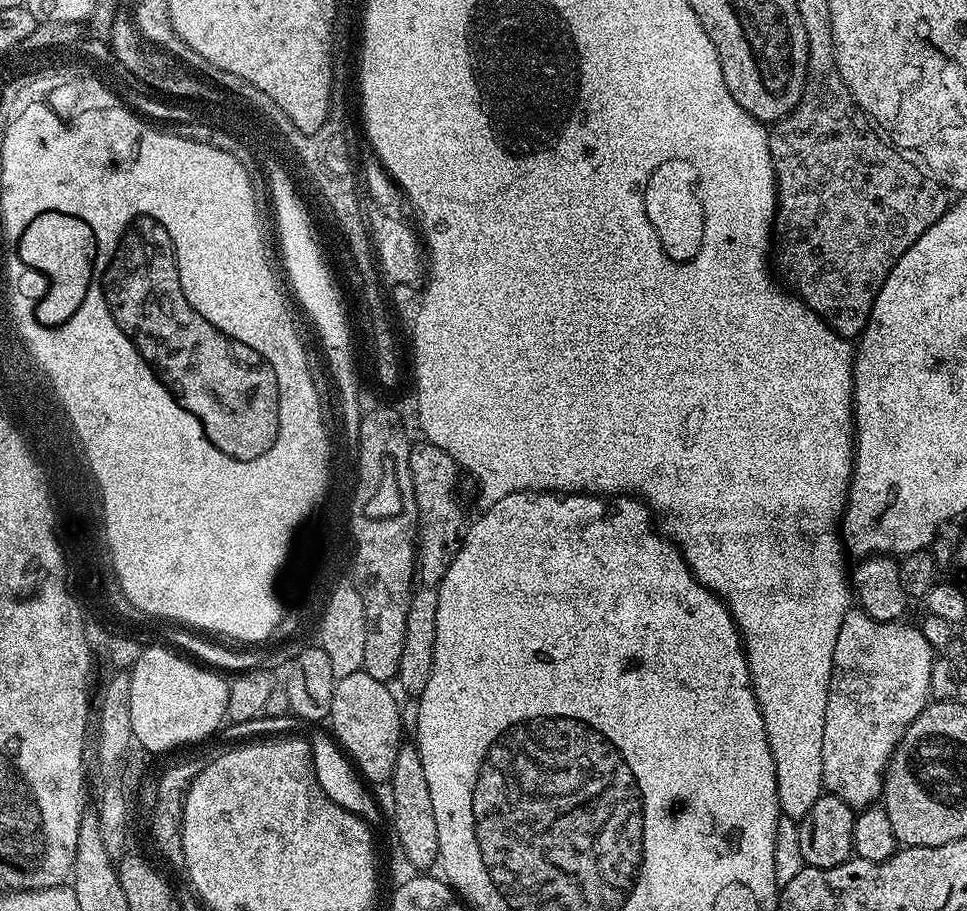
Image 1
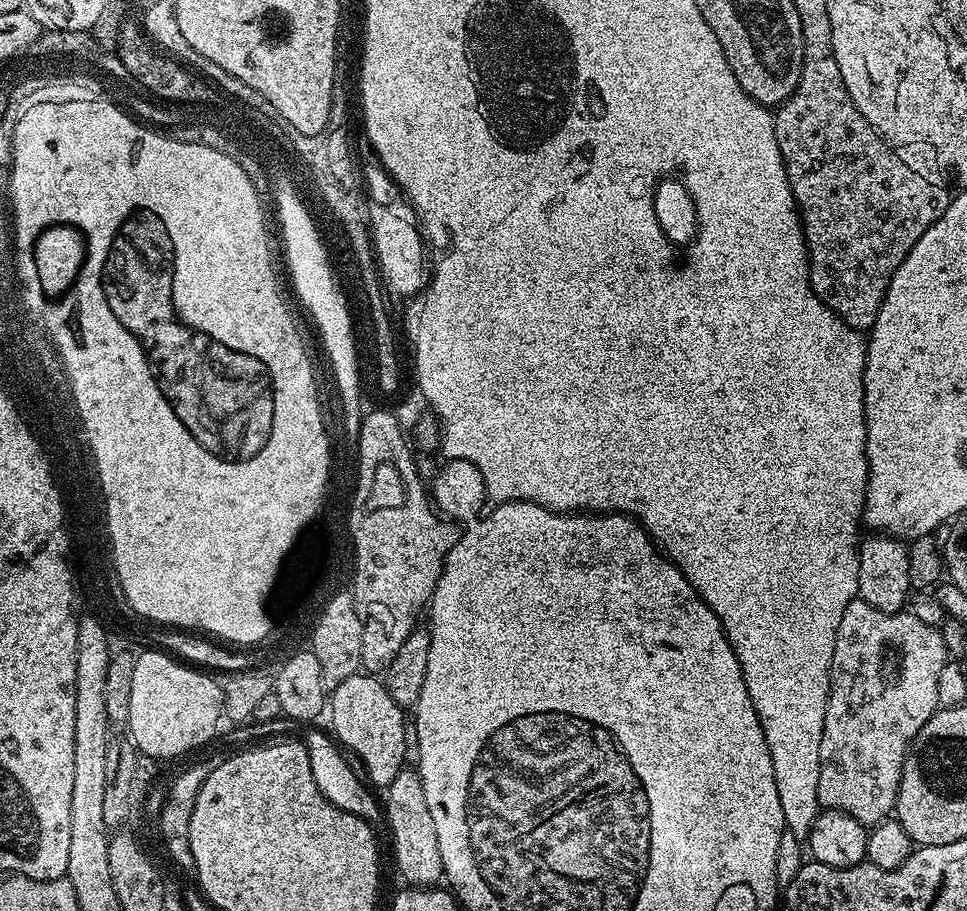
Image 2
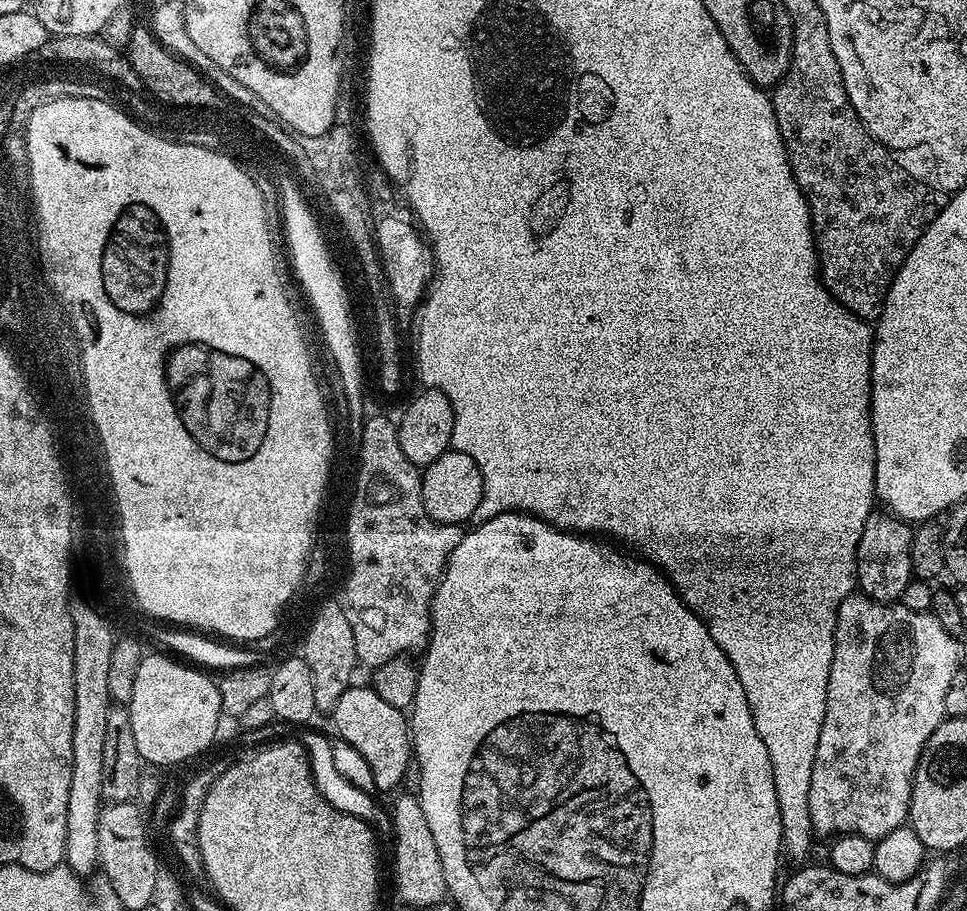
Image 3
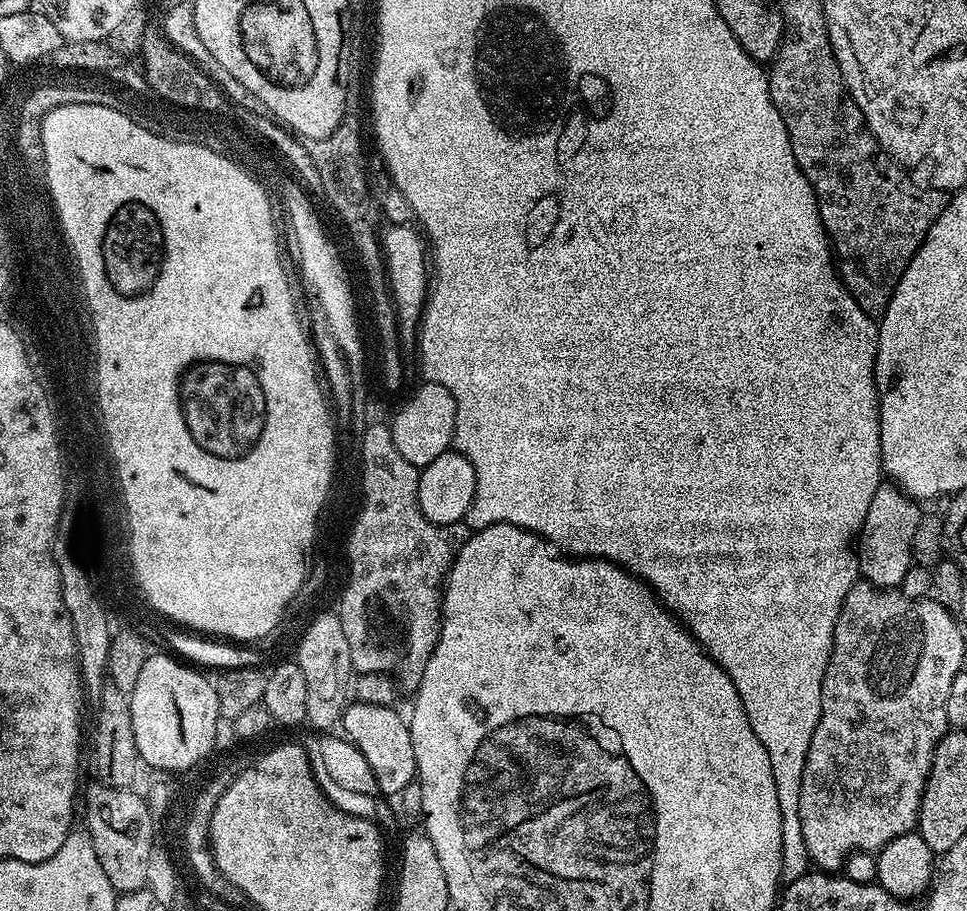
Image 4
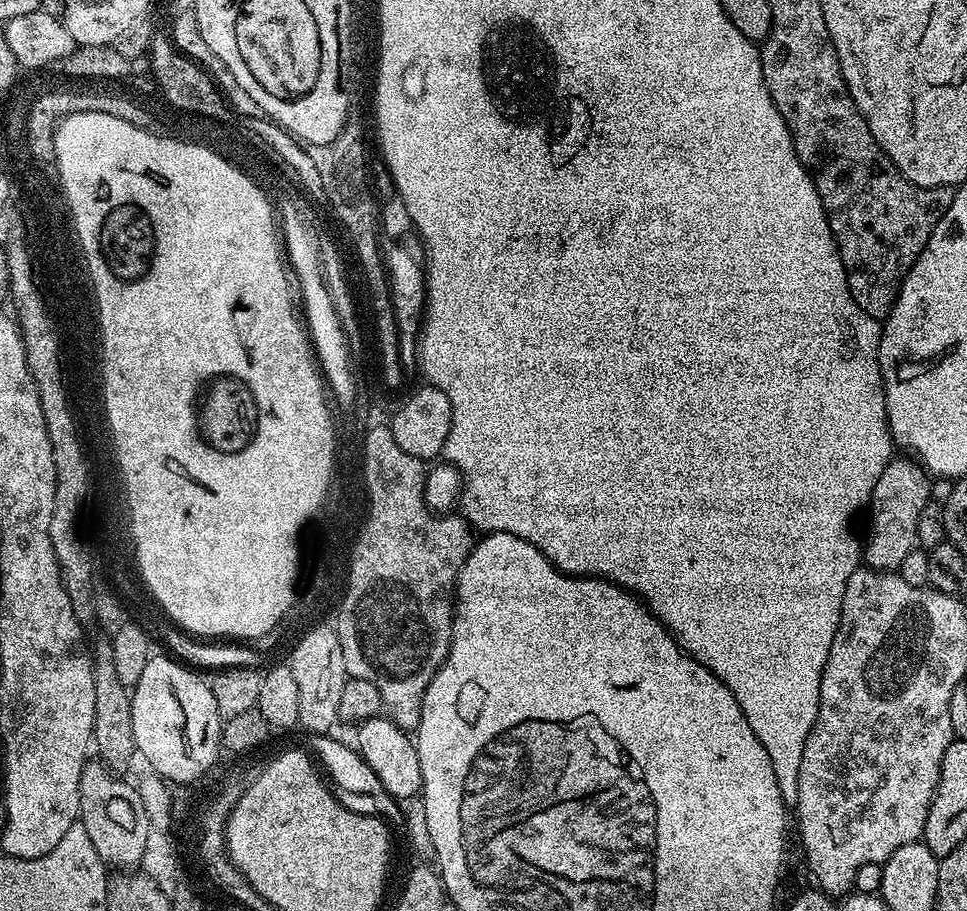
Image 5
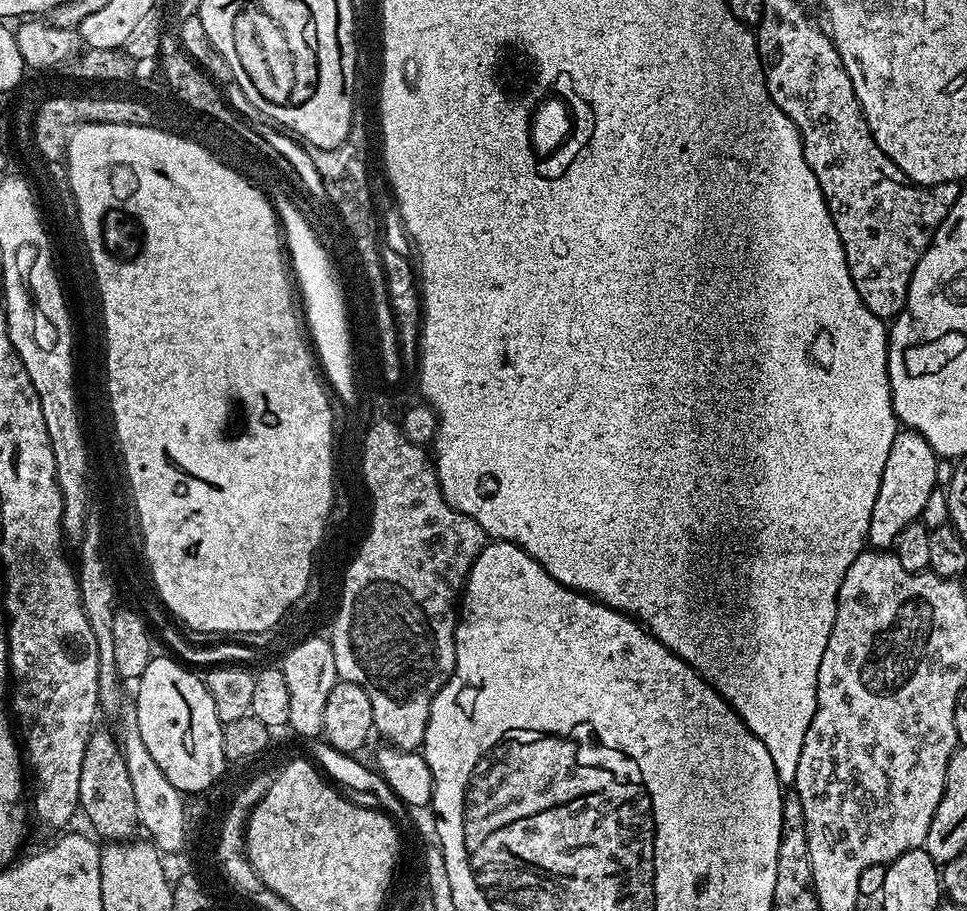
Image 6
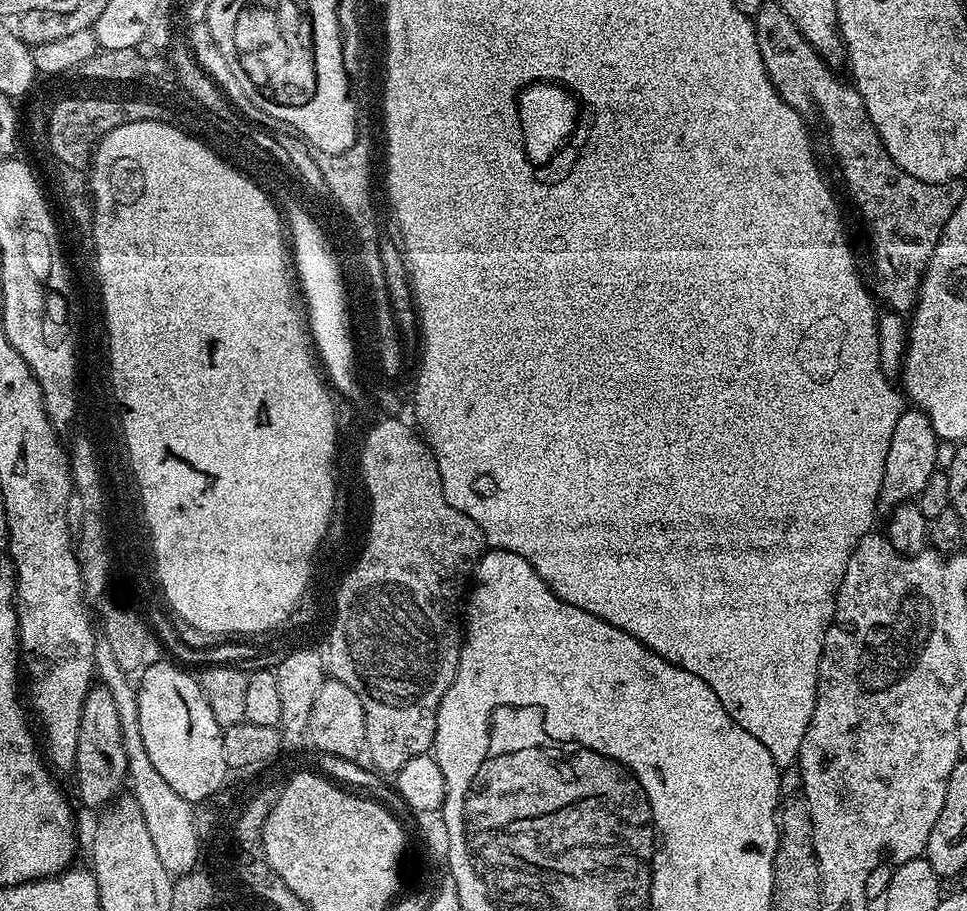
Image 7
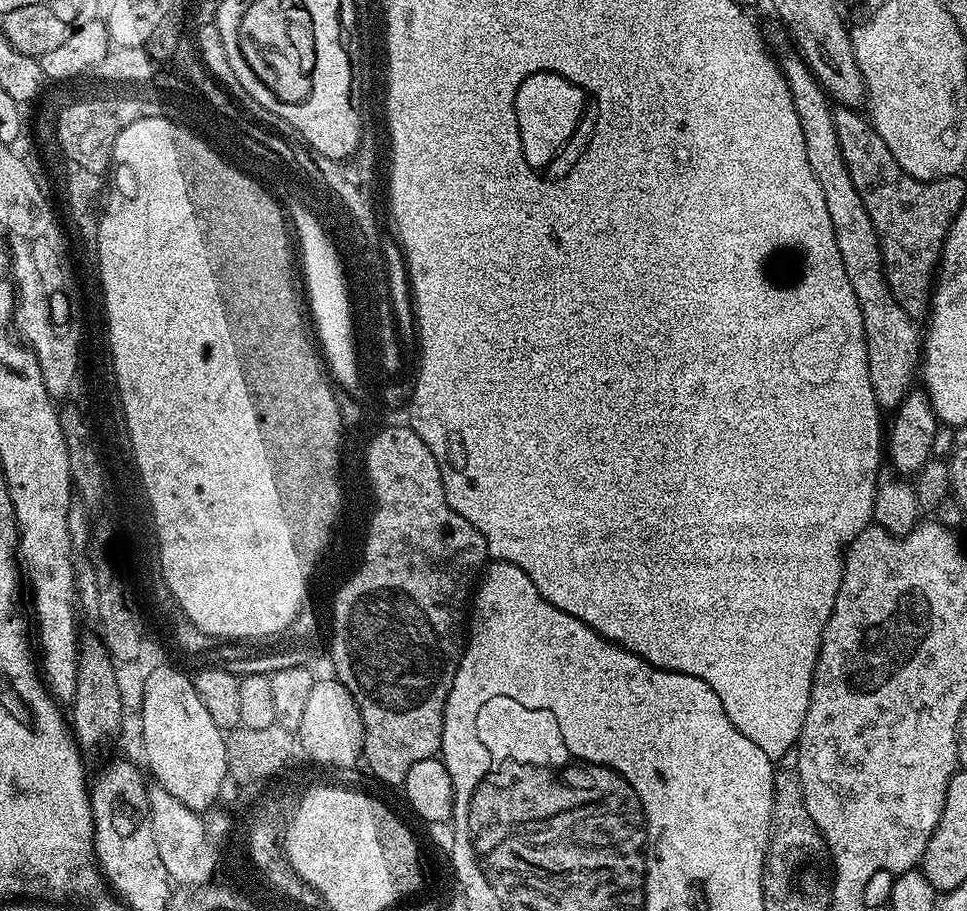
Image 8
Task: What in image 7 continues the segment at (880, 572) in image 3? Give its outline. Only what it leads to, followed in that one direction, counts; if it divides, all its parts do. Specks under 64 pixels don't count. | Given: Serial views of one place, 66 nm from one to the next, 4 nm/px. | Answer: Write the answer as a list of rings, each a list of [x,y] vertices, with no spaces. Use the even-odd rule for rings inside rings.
[[[912,406],[909,409],[909,412],[908,409],[901,411],[894,426],[894,434],[890,434],[890,451],[886,453],[886,470],[882,474],[881,509],[891,510],[898,504],[915,501],[922,494],[926,482],[930,482],[930,478],[938,470],[936,459],[940,456],[941,445],[936,431],[919,408]]]

